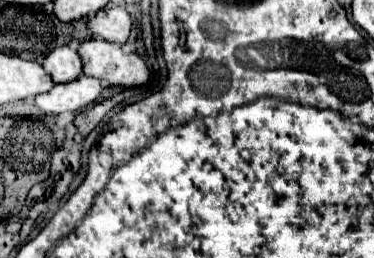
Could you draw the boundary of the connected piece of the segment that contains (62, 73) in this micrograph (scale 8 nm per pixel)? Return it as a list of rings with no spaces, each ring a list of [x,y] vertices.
[[[66,45],[66,47],[54,49],[46,55],[44,69],[50,73],[54,83],[68,83],[68,81],[74,81],[74,77],[78,77],[82,73],[80,63],[82,63],[82,59],[78,57],[78,53]]]

